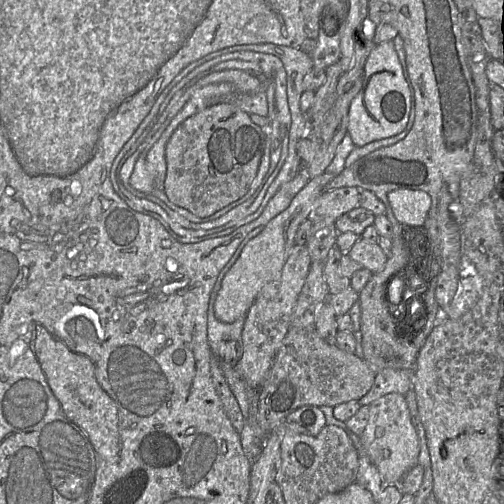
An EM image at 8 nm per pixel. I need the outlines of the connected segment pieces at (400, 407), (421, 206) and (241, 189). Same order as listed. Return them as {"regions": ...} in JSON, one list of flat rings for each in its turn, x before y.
{"regions":[[[389,394,368,407,368,421,360,437,365,455,376,467,384,485,398,485,403,477,418,464,419,441,412,425,405,396]],[[396,189,388,193,388,201,396,220,406,228,418,230,422,233,422,228,426,221,431,207,431,197,424,191,411,189]],[[221,103,205,108,204,110,190,116,185,121,183,121,174,130,166,144,166,178,164,181,164,192,167,194,169,200,173,204,190,211,200,218,207,218,215,214,216,212,220,211,221,209,247,194,253,182,255,181,255,175,258,173,261,159,265,150,266,138,267,136,264,129,252,121,250,114,244,112,234,105]]]}

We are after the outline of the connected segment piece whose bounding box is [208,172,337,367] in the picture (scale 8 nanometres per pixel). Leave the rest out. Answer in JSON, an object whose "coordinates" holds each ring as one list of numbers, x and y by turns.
{"coordinates":[[325,172,310,179,284,211,245,238,220,272,208,309,208,341,219,360,236,362,237,367,243,352,242,331,250,308,264,286,280,277,284,262,295,245,295,235,299,226,312,218,313,205,317,197,336,176]]}

